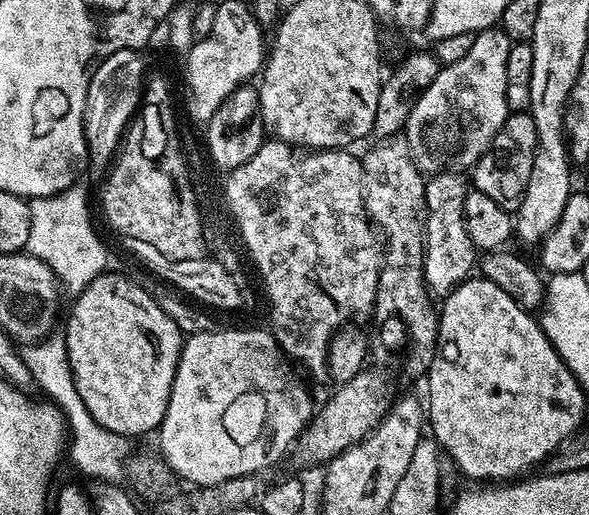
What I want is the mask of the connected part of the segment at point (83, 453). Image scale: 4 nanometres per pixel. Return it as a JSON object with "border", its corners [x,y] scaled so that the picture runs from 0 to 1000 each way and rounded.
{"border":[[[87,647],[63,670],[39,672],[34,687],[41,709],[48,709],[53,738],[61,751],[65,744],[66,755],[78,765],[73,769],[98,792],[98,800],[112,816],[115,891],[119,883],[127,907],[136,917],[154,922],[154,932],[200,938],[204,917],[224,876],[222,854],[216,847],[177,833],[177,825],[170,825],[170,817],[163,817],[163,810],[149,802],[149,786],[143,786],[136,761],[129,757],[129,740],[122,732],[122,709],[115,701],[110,656],[104,649]]]}

